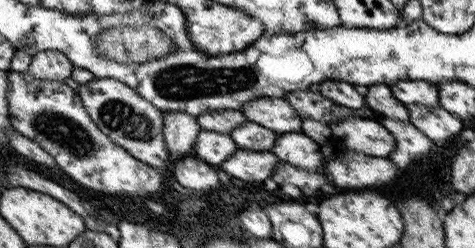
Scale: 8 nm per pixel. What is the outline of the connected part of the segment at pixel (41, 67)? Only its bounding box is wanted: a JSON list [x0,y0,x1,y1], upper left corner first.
[26,50,73,82]

